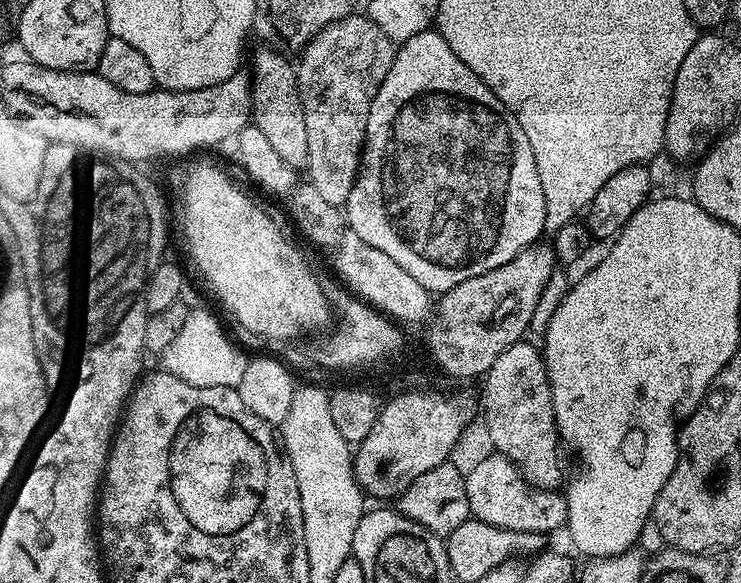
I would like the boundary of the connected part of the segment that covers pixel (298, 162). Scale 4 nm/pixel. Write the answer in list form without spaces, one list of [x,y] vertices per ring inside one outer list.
[[[260,48],[252,56],[252,115],[251,123],[270,142],[270,147],[278,153],[278,158],[286,166],[300,170],[308,162],[308,135],[306,118],[302,110],[302,98],[296,81],[293,61],[288,61],[280,52],[272,48]]]

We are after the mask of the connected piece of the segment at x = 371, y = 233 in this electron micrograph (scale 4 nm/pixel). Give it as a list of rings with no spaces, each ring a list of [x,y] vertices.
[[[435,30],[420,32],[414,34],[408,41],[401,43],[399,47],[397,47],[394,62],[390,66],[390,70],[386,74],[386,78],[382,82],[382,86],[378,90],[378,94],[370,106],[370,114],[368,115],[368,121],[366,122],[366,134],[364,135],[364,147],[360,158],[360,171],[356,173],[356,181],[350,190],[350,198],[346,205],[346,224],[350,229],[351,235],[362,238],[362,242],[374,246],[374,250],[382,250],[382,254],[394,258],[394,262],[398,262],[398,266],[402,266],[402,270],[406,270],[406,274],[410,274],[410,278],[416,279],[423,288],[427,288],[429,293],[442,294],[446,290],[458,286],[458,282],[466,282],[466,278],[474,278],[478,274],[486,274],[498,266],[506,266],[506,262],[513,260],[522,249],[531,248],[533,244],[537,243],[537,241],[543,237],[540,235],[545,235],[545,222],[546,198],[542,194],[542,178],[538,178],[538,166],[534,162],[534,150],[530,150],[530,142],[526,142],[526,134],[522,134],[522,126],[516,121],[515,115],[505,109],[497,96],[480,81],[478,74],[474,74],[474,70],[470,70],[470,66],[466,66],[460,61],[458,54],[454,54],[454,50],[450,50],[446,38],[442,38],[439,32]]]

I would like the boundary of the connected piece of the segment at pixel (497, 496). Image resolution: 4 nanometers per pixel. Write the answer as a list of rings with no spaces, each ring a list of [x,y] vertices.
[[[491,455],[482,457],[472,469],[467,469],[464,485],[469,513],[475,519],[502,530],[545,534],[556,532],[559,528],[561,531],[568,522],[567,495],[551,488],[535,488],[505,456]]]

